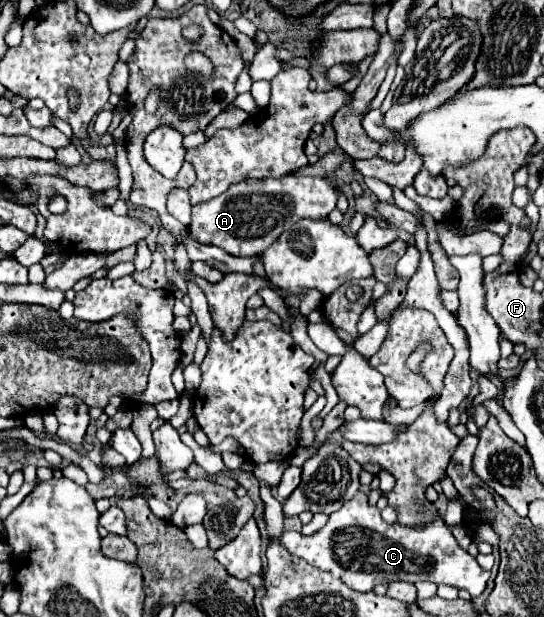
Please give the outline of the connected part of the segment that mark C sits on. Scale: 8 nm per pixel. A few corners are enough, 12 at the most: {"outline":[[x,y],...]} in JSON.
{"outline":[[358,492],[292,554],[358,592],[428,580],[484,592],[490,572],[440,516],[386,524]]}

